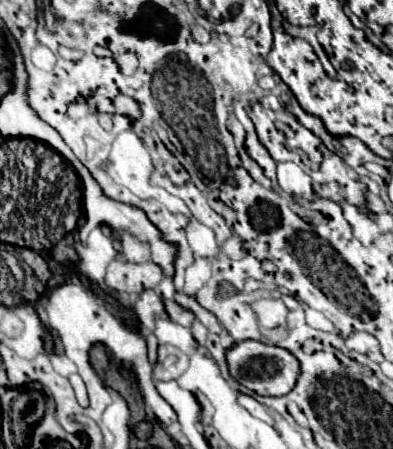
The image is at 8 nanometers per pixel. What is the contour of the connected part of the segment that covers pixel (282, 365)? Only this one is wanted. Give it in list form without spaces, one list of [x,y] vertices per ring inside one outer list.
[[[251,339],[243,343],[235,343],[227,351],[227,361],[229,361],[231,375],[247,389],[259,395],[273,395],[273,397],[287,395],[297,385],[297,379],[301,375],[301,365],[293,353],[289,353],[283,347],[275,347],[275,345],[267,345]]]

